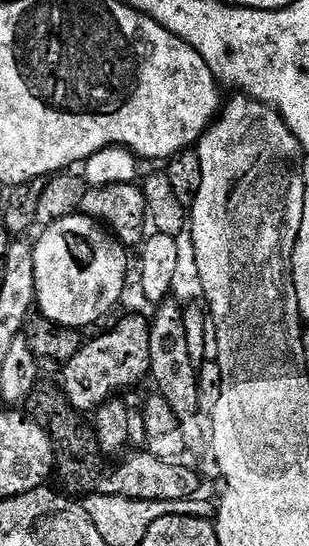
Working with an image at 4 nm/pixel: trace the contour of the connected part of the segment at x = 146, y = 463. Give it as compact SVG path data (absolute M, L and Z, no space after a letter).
M58 395L53 401L40 401L36 405L42 420L48 424L47 432L55 446L55 468L60 471L60 477L67 492L79 495L100 494L102 496L129 497L139 503L153 503L156 501L186 500L195 498L201 491L200 477L192 469L170 461L159 461L153 453L141 451L132 453L117 469L108 469L100 473L102 454L97 448L93 430L88 429L79 421L68 401Z

